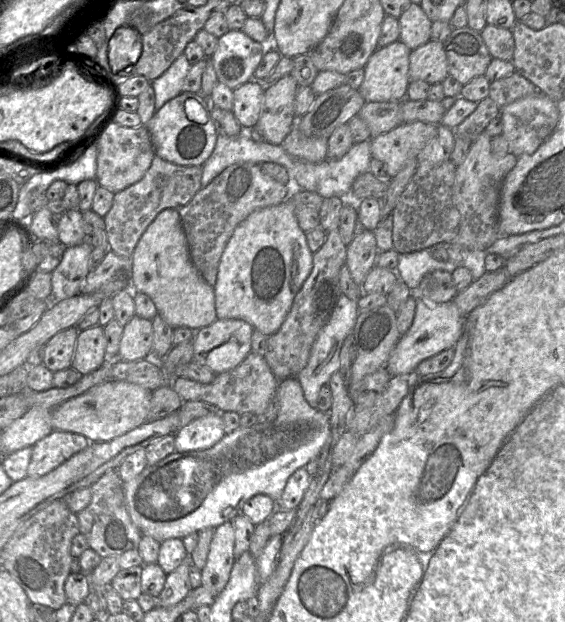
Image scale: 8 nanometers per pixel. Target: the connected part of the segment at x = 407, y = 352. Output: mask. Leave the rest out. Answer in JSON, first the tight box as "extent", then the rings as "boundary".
{"extent":[385,292,465,375],"boundary":[[[412,292],[416,299],[416,311],[408,331],[400,336],[385,367],[392,375],[415,375],[417,366],[443,350],[454,348],[460,339],[465,318],[453,301],[437,304]]]}

